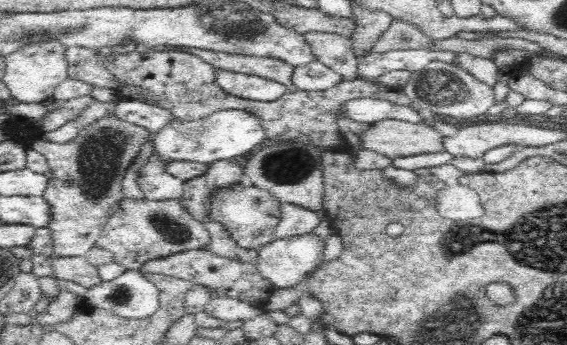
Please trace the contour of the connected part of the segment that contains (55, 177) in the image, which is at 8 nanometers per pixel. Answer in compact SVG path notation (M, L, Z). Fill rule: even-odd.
M115 111L85 126L76 138L64 143L37 140L31 149L47 158L49 178L43 198L52 207L49 229L53 236L53 254L61 257L86 255L101 238L103 229L123 200L121 181L137 159L151 132L137 124L117 118Z

